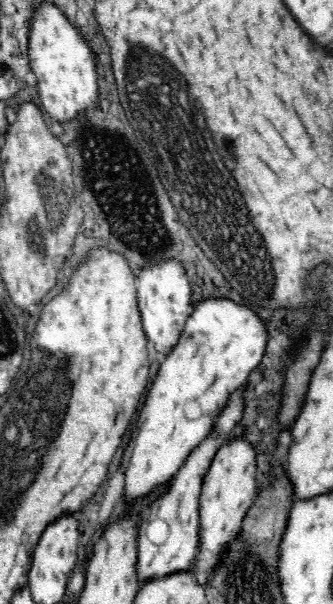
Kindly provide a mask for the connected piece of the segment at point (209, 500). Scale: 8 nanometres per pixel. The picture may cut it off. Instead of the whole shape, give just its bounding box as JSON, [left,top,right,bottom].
[189,438,258,587]

